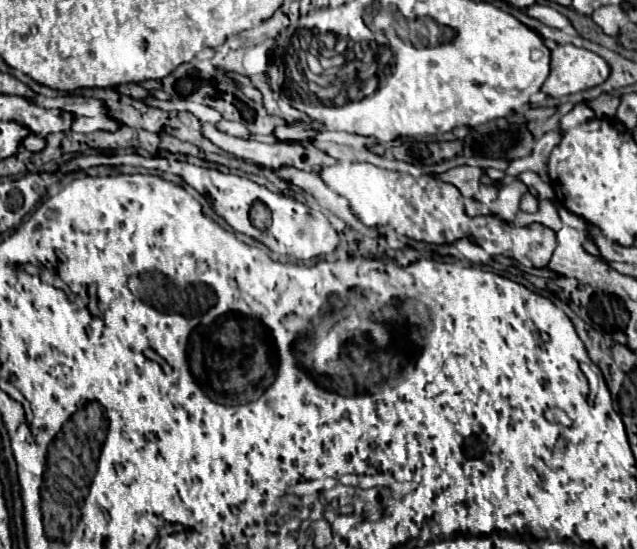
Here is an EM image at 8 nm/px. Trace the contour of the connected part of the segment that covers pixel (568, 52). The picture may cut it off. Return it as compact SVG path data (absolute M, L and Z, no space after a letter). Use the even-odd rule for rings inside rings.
M560 44L552 50L552 70L542 86L542 92L552 98L562 98L600 86L610 76L608 62L592 50L572 44Z

